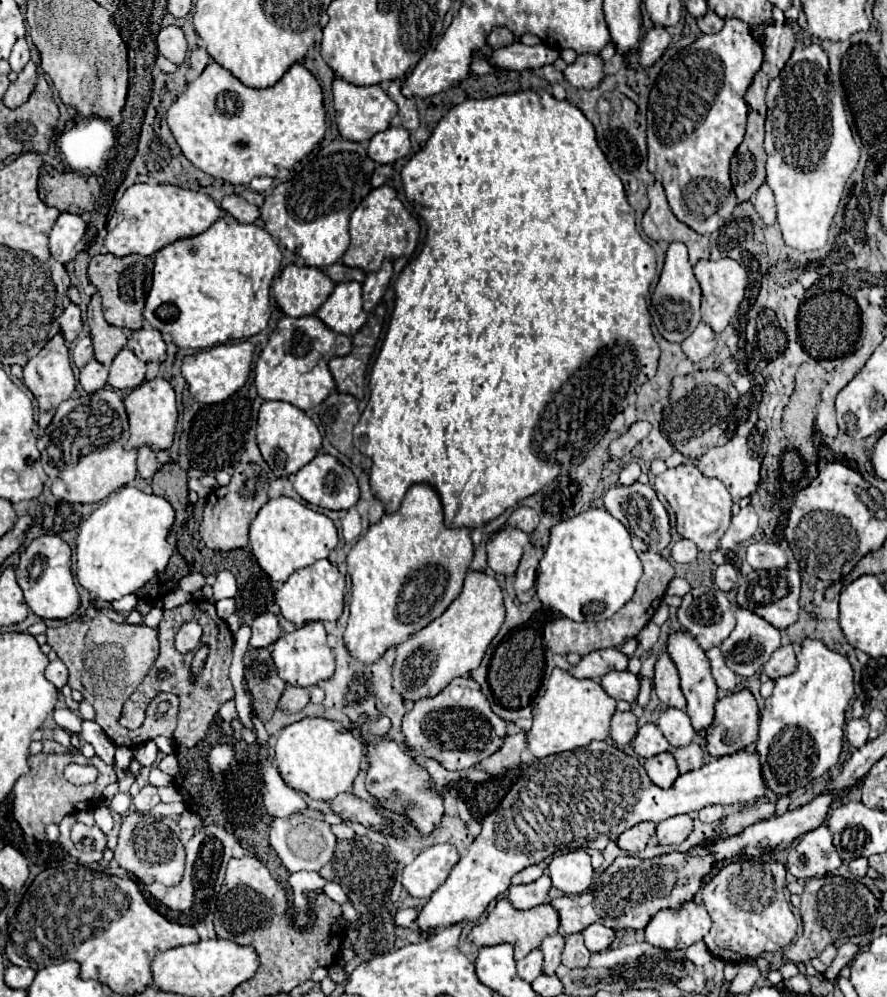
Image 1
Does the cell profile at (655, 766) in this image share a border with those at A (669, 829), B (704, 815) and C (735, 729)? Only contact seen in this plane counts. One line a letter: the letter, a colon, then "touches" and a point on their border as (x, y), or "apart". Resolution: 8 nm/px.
A: apart
B: apart
C: apart

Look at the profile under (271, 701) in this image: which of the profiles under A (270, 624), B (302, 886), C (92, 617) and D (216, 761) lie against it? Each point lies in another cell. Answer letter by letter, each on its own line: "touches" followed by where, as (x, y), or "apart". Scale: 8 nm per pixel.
A: touches (259, 647)
B: apart
C: apart
D: apart

